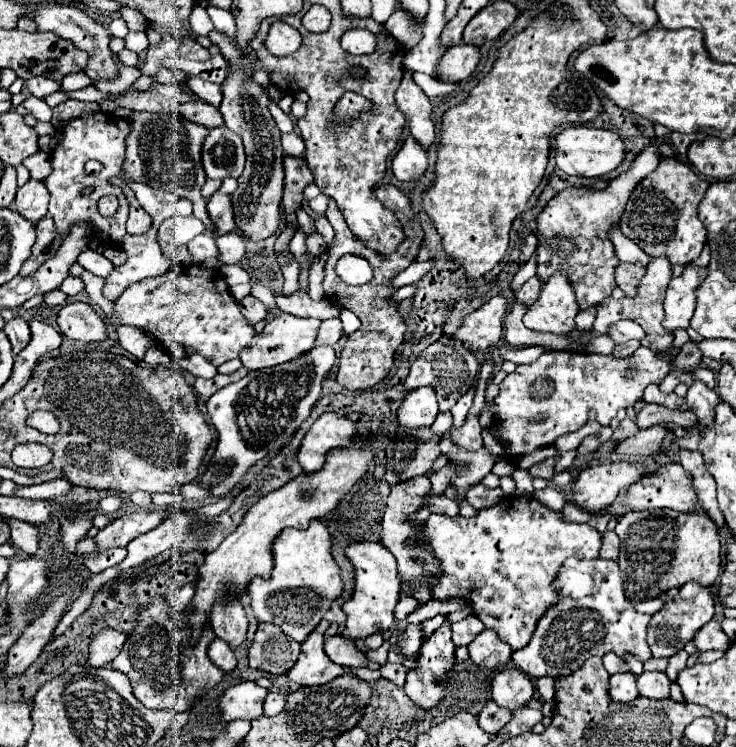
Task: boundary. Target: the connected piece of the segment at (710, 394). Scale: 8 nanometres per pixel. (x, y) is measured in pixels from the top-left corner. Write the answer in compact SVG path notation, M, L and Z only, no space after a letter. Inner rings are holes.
M694 380L686 394L686 402L690 410L698 416L700 424L712 424L712 414L714 414L718 400L720 396L700 380Z

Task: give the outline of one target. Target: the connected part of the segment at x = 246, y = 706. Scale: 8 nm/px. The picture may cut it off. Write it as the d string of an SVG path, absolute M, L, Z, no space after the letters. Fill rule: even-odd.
M244 680L240 684L230 686L220 698L222 720L232 722L236 718L254 720L262 714L262 704L268 690L260 688L254 680Z

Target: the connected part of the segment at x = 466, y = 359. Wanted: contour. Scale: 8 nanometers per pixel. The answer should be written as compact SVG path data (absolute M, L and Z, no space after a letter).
M454 338L436 340L414 360L410 374L406 378L406 388L414 390L420 386L432 386L438 396L440 412L448 412L456 404L456 400L474 384L474 380L478 378L478 368L480 368L480 364L478 364L474 352L468 352L468 348L464 348L464 344L456 342Z

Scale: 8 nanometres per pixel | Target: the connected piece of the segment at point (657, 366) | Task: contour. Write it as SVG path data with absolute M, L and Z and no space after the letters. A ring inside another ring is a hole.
M640 346L632 358L616 360L604 354L550 350L532 364L520 364L502 380L500 394L496 396L498 412L494 426L500 438L510 444L510 452L506 454L524 456L536 448L550 446L558 436L576 432L590 418L608 426L620 408L630 408L642 400L648 384L660 384L662 378L674 370L672 358L678 350L670 346L668 352L672 352L672 356L660 360L658 352Z

